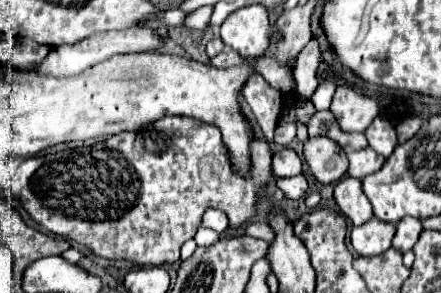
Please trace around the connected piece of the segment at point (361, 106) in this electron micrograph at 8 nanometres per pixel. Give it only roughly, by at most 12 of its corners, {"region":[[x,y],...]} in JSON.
{"region":[[340,84],[330,110],[344,132],[364,132],[380,102]]}

